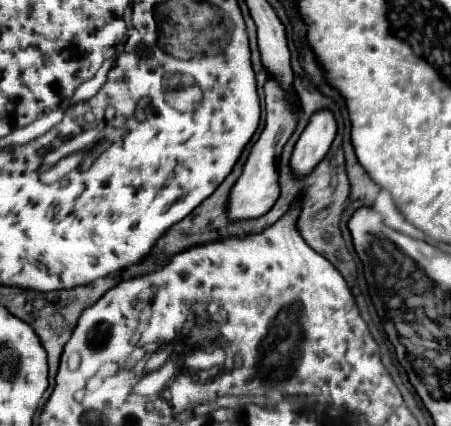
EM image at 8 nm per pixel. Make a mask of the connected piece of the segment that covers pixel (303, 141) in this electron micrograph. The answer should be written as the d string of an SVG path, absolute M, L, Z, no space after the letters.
M328 111L314 113L308 127L296 141L290 159L290 169L294 177L306 177L318 165L318 161L324 159L334 137L336 137L336 121L332 113Z

